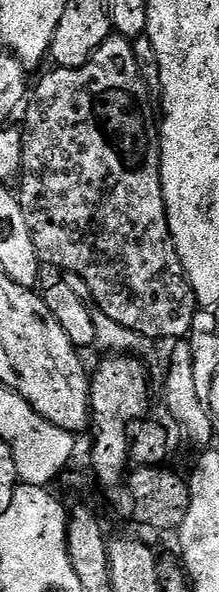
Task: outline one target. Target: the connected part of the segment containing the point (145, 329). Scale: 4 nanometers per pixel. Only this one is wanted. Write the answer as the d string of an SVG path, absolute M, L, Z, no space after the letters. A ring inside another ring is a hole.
M111 37L104 41L104 45L100 45L100 49L94 54L89 61L87 61L82 67L58 67L50 71L38 84L33 84L32 94L29 96L28 102L24 107L24 116L26 115L26 124L21 124L20 130L22 133L22 174L20 176L20 184L22 188L17 188L16 194L18 197L18 203L22 206L22 212L24 213L24 221L28 221L28 233L32 233L32 245L36 245L36 253L39 260L43 264L51 263L54 267L59 267L59 272L71 271L72 273L79 274L80 277L84 277L88 283L88 288L91 289L91 297L93 299L93 306L102 310L112 318L112 320L119 322L125 329L134 330L136 333L143 335L153 341L159 341L159 339L170 339L169 341L182 341L189 336L190 326L192 325L192 317L199 311L200 304L197 299L194 298L194 290L192 285L186 279L186 270L184 265L180 261L180 257L176 253L176 245L174 244L174 238L170 232L170 226L168 225L168 217L166 216L166 206L164 205L164 193L162 192L162 145L160 142L160 123L156 118L156 111L150 108L150 99L146 96L146 87L142 84L142 71L138 68L138 59L134 56L135 44L129 39L123 39L121 37Z

